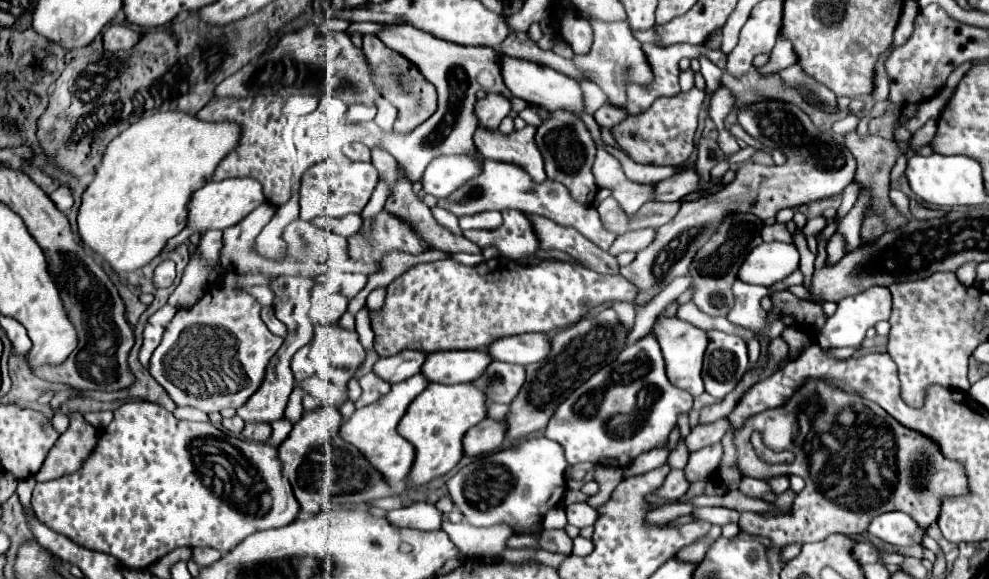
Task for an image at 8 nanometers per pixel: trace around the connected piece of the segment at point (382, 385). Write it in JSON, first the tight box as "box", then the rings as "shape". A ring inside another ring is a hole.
{"box":[354,372,390,409],"shape":[[[372,372],[366,374],[366,376],[362,376],[358,382],[362,386],[362,396],[360,396],[360,400],[354,403],[356,409],[362,408],[366,404],[370,404],[370,402],[376,402],[380,396],[384,396],[384,394],[390,392],[390,384],[386,384],[384,380],[380,380],[378,376],[374,376]]]}

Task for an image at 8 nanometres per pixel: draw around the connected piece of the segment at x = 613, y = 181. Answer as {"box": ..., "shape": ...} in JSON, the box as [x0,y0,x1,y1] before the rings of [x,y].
{"box":[592,148,654,216],"shape":[[[598,148],[596,162],[592,166],[592,174],[596,178],[596,184],[600,188],[608,188],[612,192],[612,198],[616,198],[628,216],[632,216],[644,202],[648,202],[654,186],[636,184],[626,178],[622,164],[618,158],[608,154],[606,150]]]}

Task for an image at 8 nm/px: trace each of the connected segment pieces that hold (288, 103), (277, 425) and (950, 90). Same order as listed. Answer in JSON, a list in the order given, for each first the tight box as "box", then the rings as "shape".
[{"box":[284,96,318,116],"shape":[[[290,96],[284,100],[284,114],[286,116],[304,116],[318,108],[316,96]]]},{"box":[268,418,292,446],"shape":[[[280,418],[280,420],[272,422],[272,428],[274,428],[274,432],[272,432],[272,438],[268,440],[268,444],[278,446],[278,444],[288,436],[288,432],[290,432],[290,428],[292,428],[292,422],[290,422],[288,418]]]},{"box":[906,64,972,134],"shape":[[[962,64],[962,66],[958,66],[958,68],[948,76],[948,82],[946,82],[946,86],[942,88],[940,94],[934,96],[934,98],[930,98],[930,100],[926,100],[926,104],[920,104],[916,116],[906,124],[906,129],[911,134],[915,133],[918,128],[922,128],[930,118],[938,118],[938,116],[940,116],[942,108],[944,108],[946,102],[952,98],[958,82],[960,82],[962,76],[970,70],[970,66],[972,66],[972,64]]]}]

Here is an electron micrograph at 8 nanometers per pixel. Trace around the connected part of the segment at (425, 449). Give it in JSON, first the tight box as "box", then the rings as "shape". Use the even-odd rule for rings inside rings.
{"box":[398,384,486,492],"shape":[[[428,384],[426,390],[414,398],[398,424],[398,434],[416,448],[416,458],[406,478],[406,492],[414,492],[450,472],[462,458],[462,436],[468,428],[482,422],[482,418],[486,418],[486,396],[482,396],[472,384]]]}

